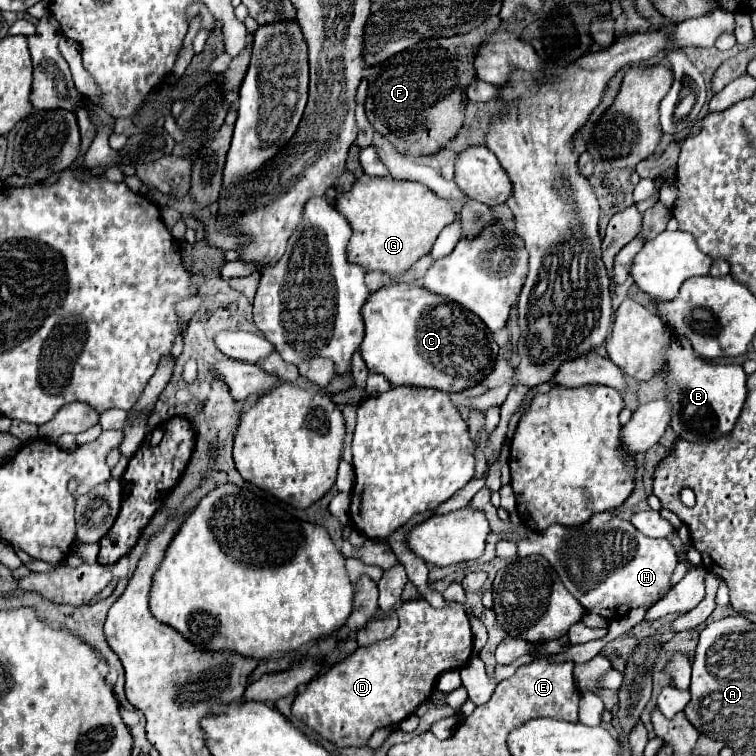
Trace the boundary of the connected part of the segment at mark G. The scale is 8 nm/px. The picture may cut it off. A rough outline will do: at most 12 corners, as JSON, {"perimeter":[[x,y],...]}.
{"perimeter":[[421,183],[337,197],[349,263],[401,277],[457,219]]}

